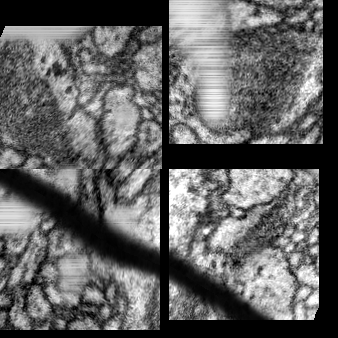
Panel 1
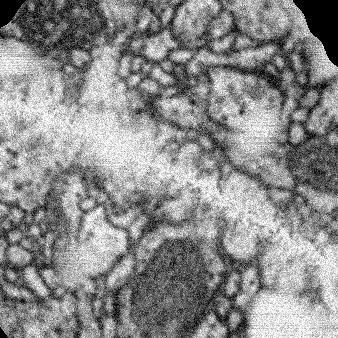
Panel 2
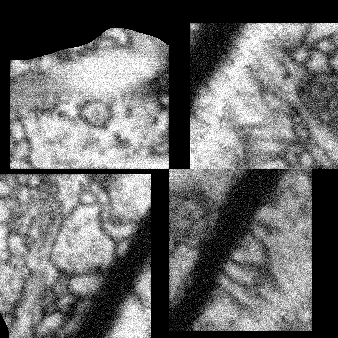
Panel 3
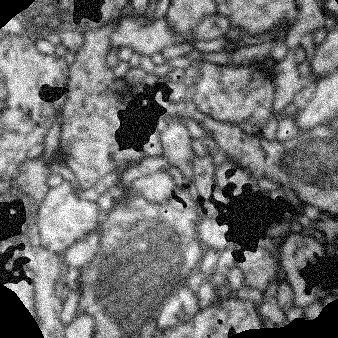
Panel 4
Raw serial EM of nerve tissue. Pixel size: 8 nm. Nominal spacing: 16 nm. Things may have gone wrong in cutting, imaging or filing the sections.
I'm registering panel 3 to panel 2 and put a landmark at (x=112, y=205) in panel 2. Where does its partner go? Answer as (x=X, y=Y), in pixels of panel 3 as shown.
(x=110, y=210)

